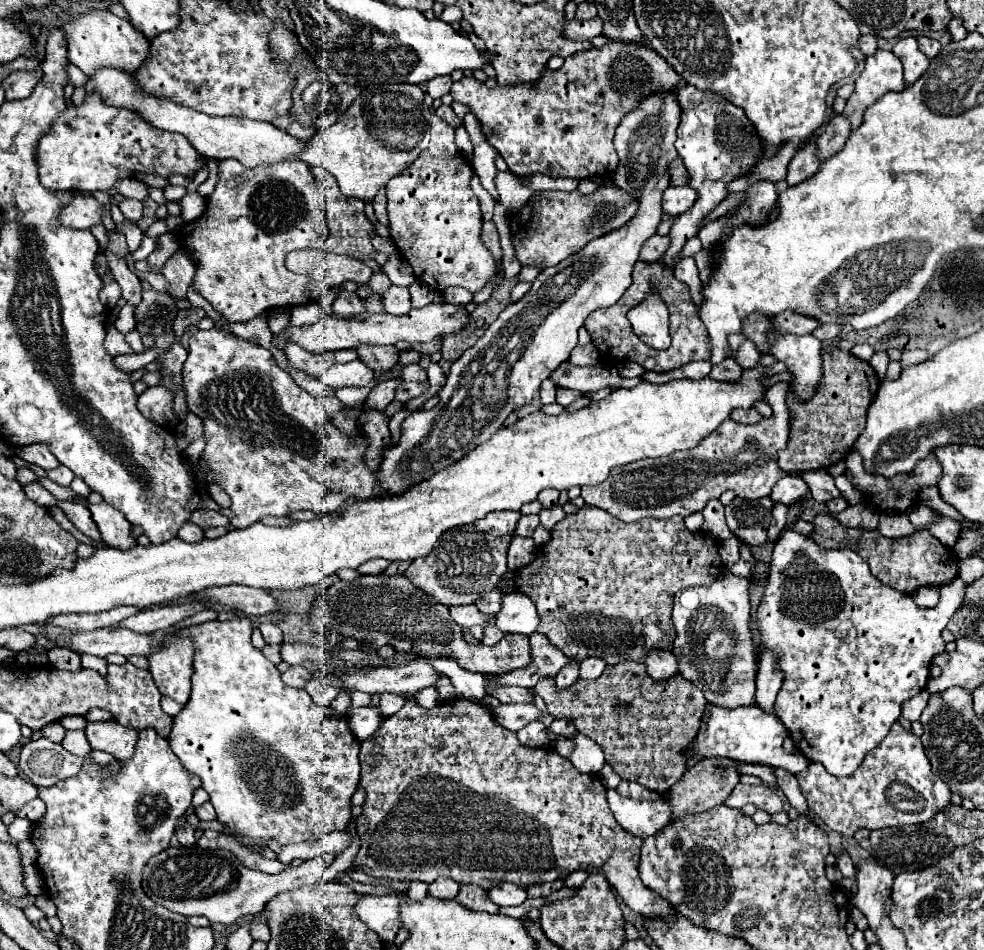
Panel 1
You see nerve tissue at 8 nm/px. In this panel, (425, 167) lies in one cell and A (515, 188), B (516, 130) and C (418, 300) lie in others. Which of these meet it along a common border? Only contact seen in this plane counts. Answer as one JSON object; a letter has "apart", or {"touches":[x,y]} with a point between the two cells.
{"A":"apart","B":"apart","C":{"touches":[427,285]}}

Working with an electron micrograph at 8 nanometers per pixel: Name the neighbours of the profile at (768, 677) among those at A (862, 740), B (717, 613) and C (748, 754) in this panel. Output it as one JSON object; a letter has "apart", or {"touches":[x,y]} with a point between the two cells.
{"A":{"touches":[781,669]},"B":{"touches":[755,682]},"C":{"touches":[763,710]}}

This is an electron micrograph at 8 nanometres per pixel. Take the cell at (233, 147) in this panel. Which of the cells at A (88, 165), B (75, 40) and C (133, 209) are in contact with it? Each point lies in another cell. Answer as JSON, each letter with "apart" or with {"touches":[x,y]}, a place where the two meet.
{"A":{"touches":[151,123]},"B":{"touches":[110,67]},"C":"apart"}

